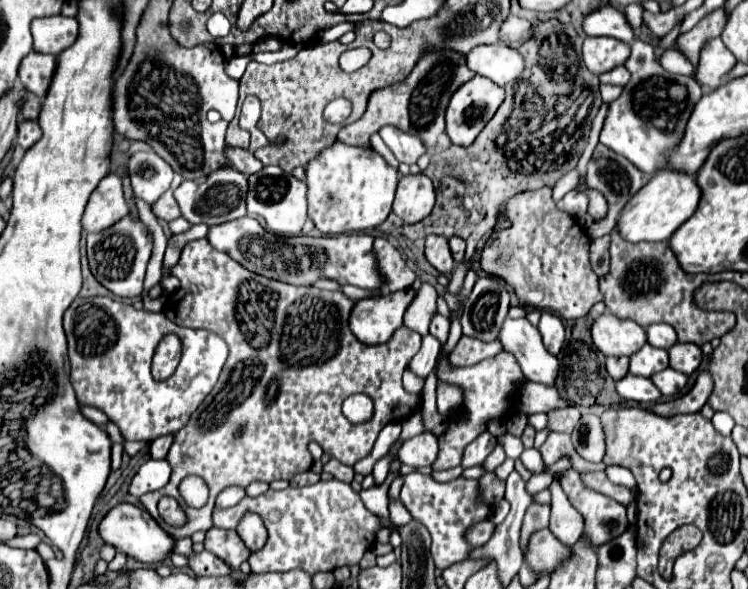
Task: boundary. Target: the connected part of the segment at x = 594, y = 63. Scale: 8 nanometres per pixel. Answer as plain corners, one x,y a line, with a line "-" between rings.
585,37
583,41
583,61
595,75
607,73
623,65
629,57
629,45
611,37

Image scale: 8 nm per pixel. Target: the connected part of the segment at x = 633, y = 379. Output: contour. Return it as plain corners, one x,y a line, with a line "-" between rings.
631,373
617,381
617,393
627,401
637,401
637,403
655,403
661,399
661,393
651,379
637,377

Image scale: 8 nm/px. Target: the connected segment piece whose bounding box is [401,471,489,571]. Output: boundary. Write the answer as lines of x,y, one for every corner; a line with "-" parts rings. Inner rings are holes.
409,473
403,475
403,487
401,487
401,503
407,507
413,519
419,519
429,533
431,533
431,557
435,561
437,569
447,569
449,565
467,559
471,547
465,543
463,533
467,527
471,527
477,521
483,521
489,507
479,505
475,501
477,497
477,481
475,479
453,479
449,483
437,483
431,479
431,475
425,473

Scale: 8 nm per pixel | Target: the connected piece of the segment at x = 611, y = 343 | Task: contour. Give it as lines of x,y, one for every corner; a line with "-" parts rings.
603,313
591,327
593,343
603,355
631,357
647,343
647,333
631,319
617,319
611,313

